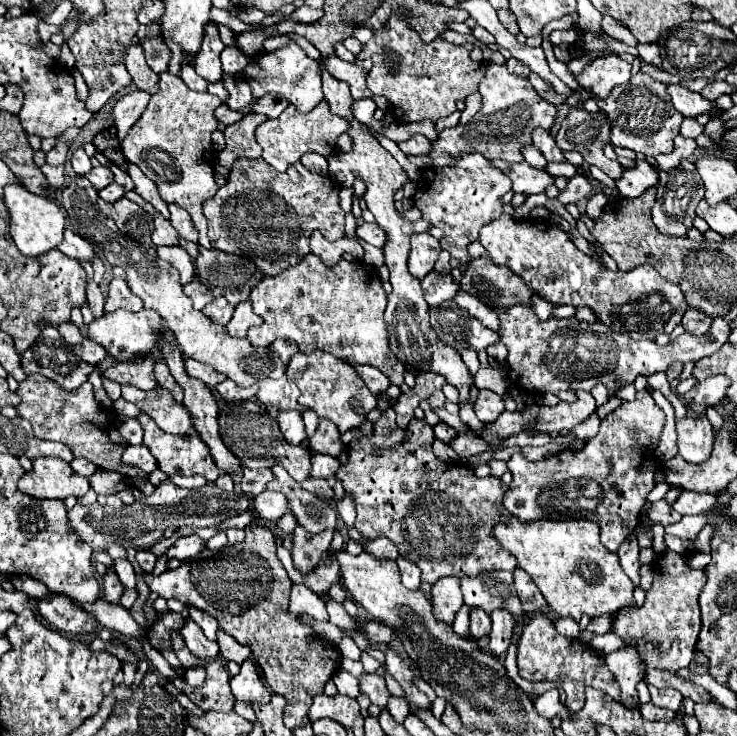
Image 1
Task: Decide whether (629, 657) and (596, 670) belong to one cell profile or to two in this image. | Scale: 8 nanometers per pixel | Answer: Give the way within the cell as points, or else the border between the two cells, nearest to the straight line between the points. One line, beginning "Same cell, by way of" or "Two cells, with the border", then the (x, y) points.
Two cells, with the border (605, 656), (605, 663), (607, 664), (609, 671), (613, 673), (613, 677), (617, 680), (618, 683), (618, 688), (620, 690), (620, 702)

